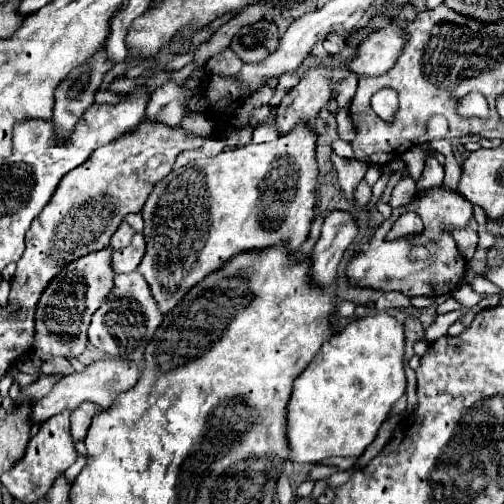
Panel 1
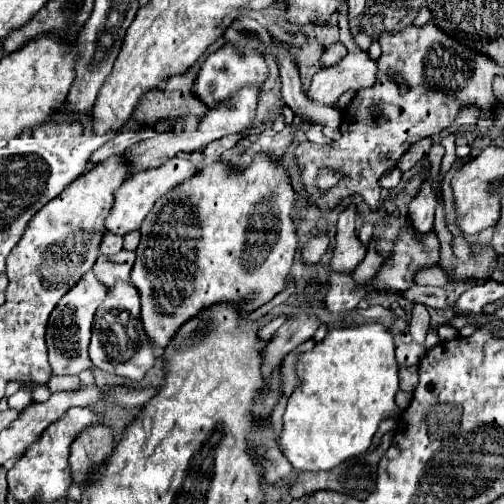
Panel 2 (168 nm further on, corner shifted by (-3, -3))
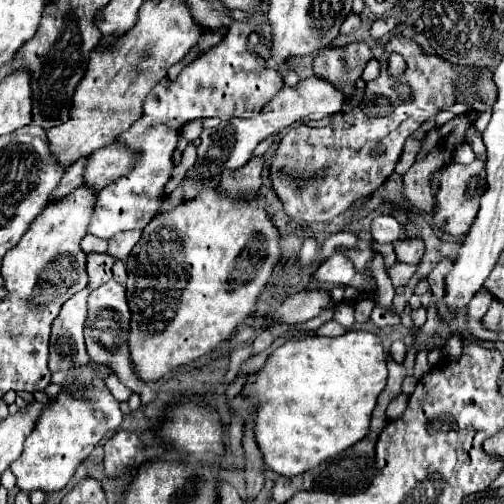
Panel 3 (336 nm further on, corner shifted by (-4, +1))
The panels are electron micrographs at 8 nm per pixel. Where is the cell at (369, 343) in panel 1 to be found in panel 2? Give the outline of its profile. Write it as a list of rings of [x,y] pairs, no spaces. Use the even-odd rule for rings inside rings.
[[[366,323],[344,329],[332,329],[316,343],[316,347],[298,357],[300,385],[288,397],[284,413],[284,431],[280,437],[280,449],[284,457],[298,471],[322,471],[332,469],[352,455],[362,455],[370,447],[378,425],[388,417],[398,418],[400,407],[396,405],[396,393],[400,391],[398,363],[396,363],[394,335],[382,323]]]

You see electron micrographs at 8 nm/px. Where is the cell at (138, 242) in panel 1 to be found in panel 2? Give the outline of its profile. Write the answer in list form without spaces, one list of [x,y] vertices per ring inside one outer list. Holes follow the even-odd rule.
[[[120,251],[120,255],[114,257],[100,255],[94,265],[94,273],[106,287],[112,287],[116,279],[130,281],[130,271],[134,261],[136,261],[136,251]]]

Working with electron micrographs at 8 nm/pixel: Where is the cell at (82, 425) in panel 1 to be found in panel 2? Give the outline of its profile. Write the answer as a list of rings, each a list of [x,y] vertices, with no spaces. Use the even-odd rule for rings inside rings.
[[[106,421],[92,427],[92,431],[78,435],[70,447],[70,467],[74,481],[84,481],[88,471],[112,453],[112,443],[112,427],[106,425]]]

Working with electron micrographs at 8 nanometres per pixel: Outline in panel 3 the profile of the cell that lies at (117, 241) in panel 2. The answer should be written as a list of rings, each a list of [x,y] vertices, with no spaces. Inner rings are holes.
[[[85,235],[83,243],[81,243],[81,249],[85,253],[105,253],[107,251],[107,241],[103,239],[97,239],[93,235]]]

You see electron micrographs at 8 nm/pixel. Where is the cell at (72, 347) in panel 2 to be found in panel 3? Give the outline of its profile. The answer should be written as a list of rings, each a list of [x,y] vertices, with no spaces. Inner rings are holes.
[[[83,289],[71,299],[67,299],[61,307],[61,313],[53,321],[49,343],[51,371],[67,371],[71,367],[89,363],[89,355],[83,343],[83,323],[87,317],[89,293],[89,289]]]

